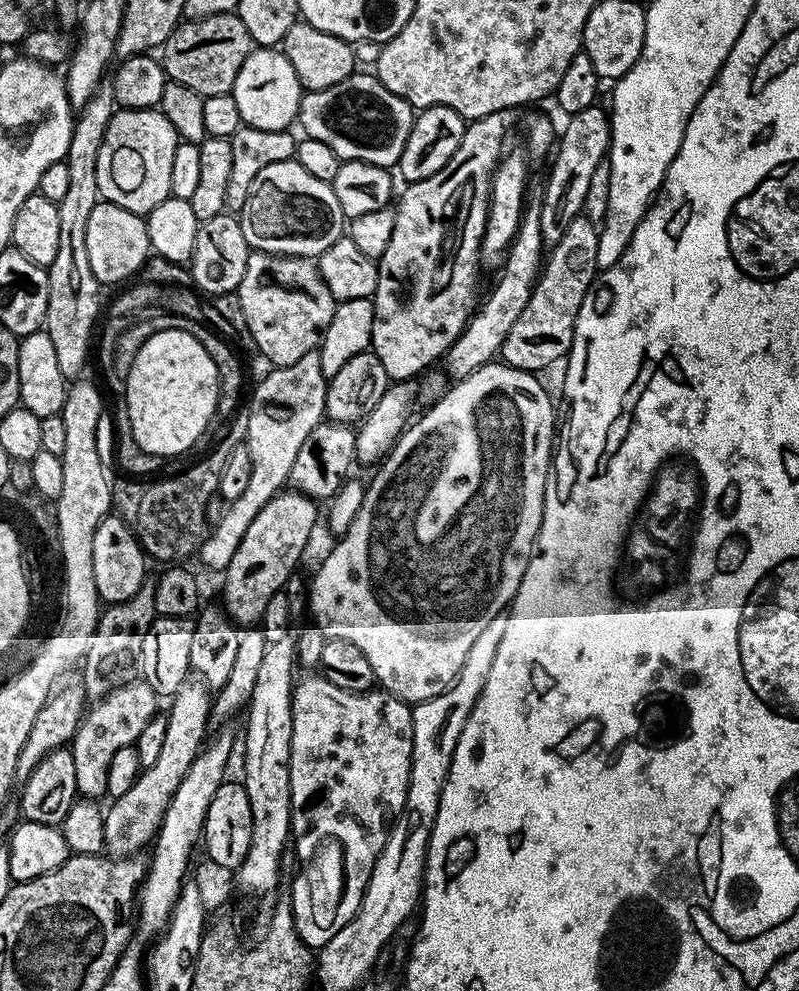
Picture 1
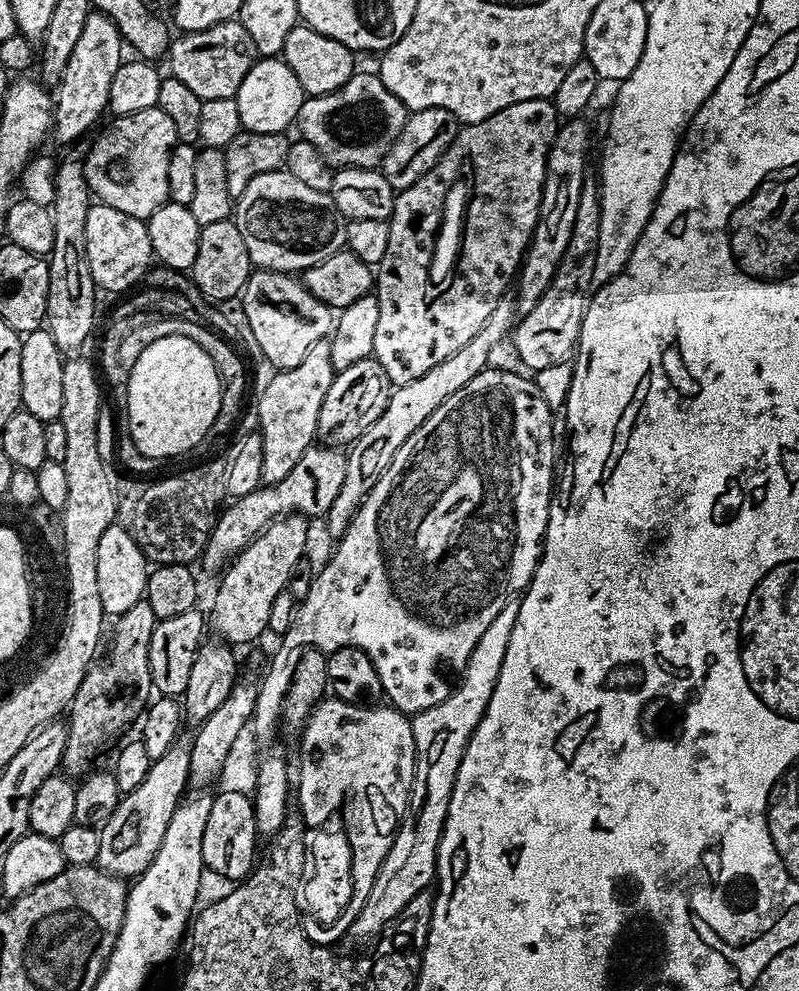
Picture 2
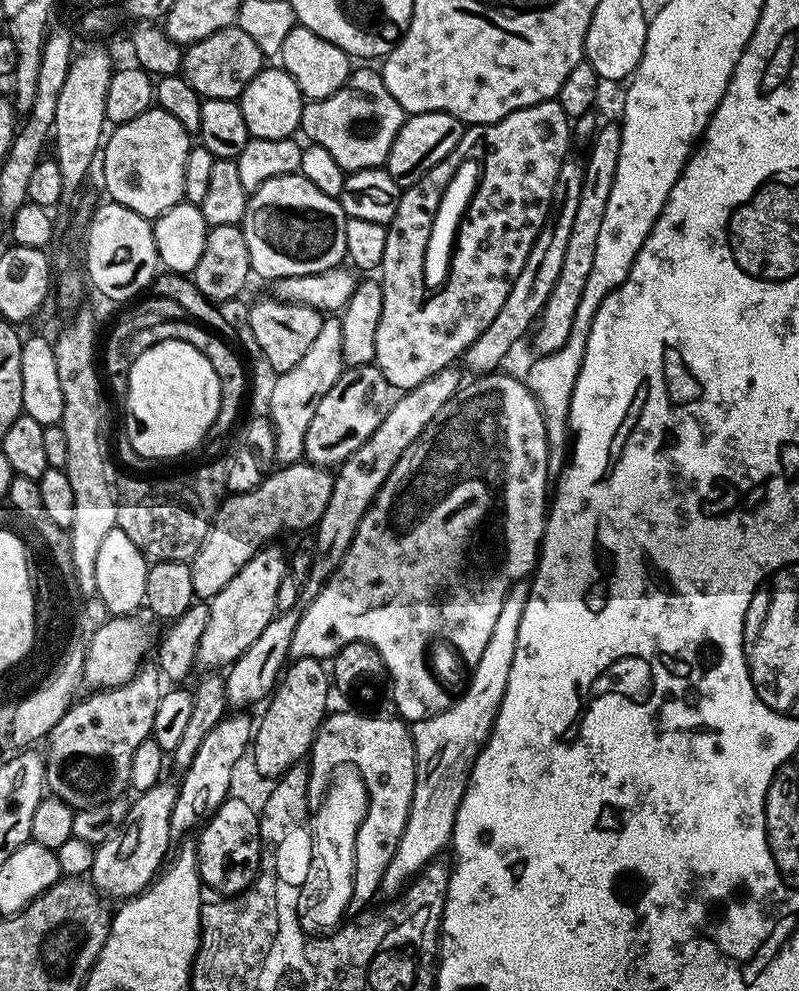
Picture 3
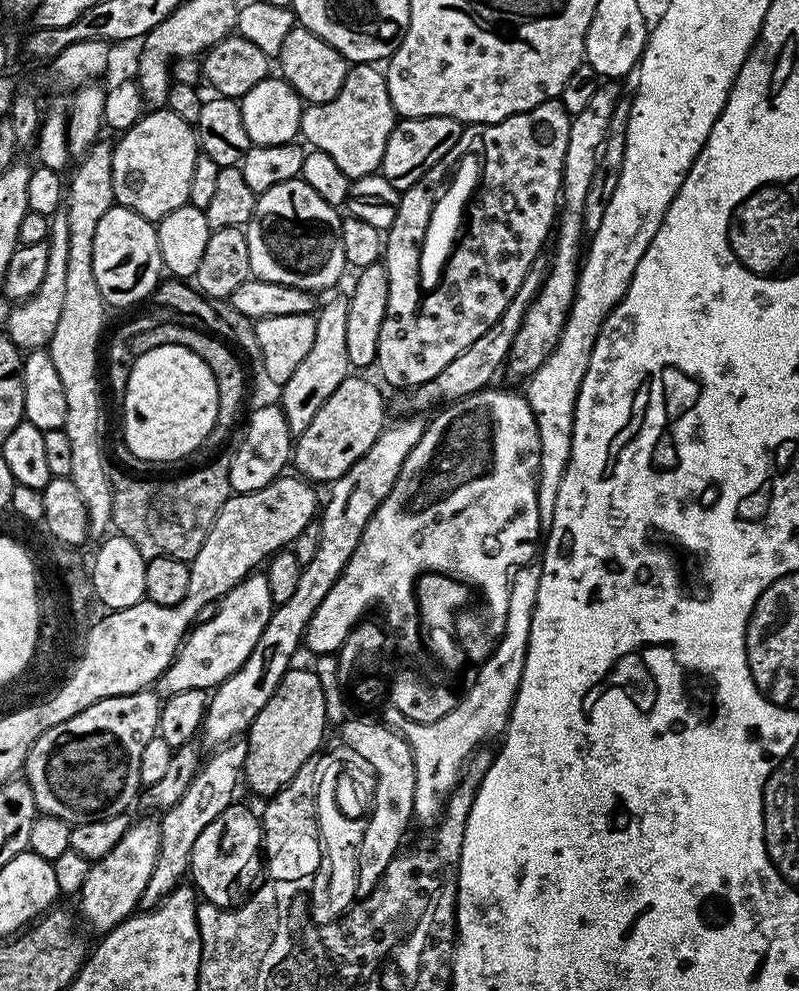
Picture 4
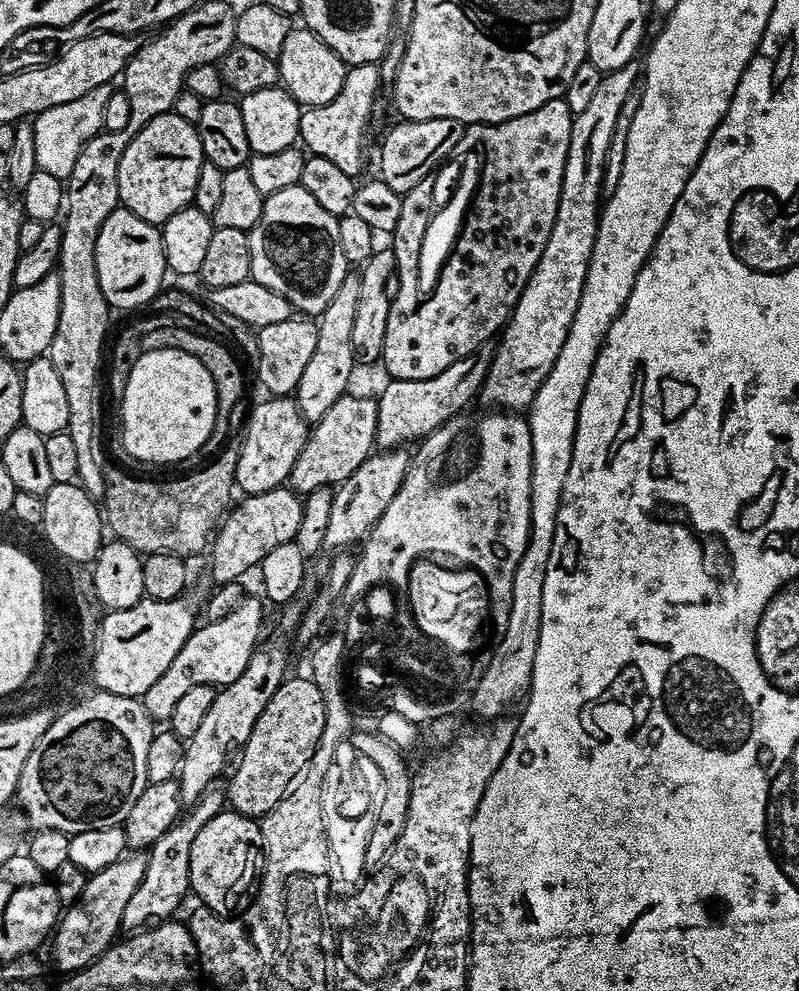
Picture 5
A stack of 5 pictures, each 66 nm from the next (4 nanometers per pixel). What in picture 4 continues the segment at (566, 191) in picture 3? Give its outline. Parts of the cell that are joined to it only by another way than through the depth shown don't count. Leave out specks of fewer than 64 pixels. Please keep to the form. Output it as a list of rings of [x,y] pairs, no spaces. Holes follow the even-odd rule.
[[[541,254],[530,266],[526,278],[522,278],[522,286],[518,286],[518,294],[510,298],[510,306],[502,310],[502,318],[498,318],[498,322],[490,326],[490,330],[486,330],[482,338],[474,342],[474,346],[466,346],[466,350],[462,350],[462,354],[458,354],[458,358],[454,358],[454,362],[450,362],[435,378],[411,389],[412,404],[416,407],[413,409],[424,410],[420,408],[428,408],[431,404],[440,406],[445,402],[461,400],[463,396],[481,392],[483,388],[489,387],[495,381],[492,379],[499,374],[500,368],[502,372],[505,367],[508,352],[514,346],[514,334],[518,334],[522,326],[522,318],[526,318],[526,310],[530,302],[534,302],[534,298],[542,290],[544,279],[548,277],[549,263],[549,257]]]

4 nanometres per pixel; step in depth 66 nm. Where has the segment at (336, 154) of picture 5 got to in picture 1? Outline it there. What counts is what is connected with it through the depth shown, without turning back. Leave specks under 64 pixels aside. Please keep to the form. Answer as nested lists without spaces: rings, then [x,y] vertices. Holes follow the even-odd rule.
[[[353,74],[338,82],[338,86],[317,92],[305,91],[300,97],[298,124],[304,127],[303,135],[310,140],[326,142],[341,162],[357,160],[379,168],[395,169],[402,158],[406,138],[410,138],[413,119],[412,105],[386,90],[372,74]]]

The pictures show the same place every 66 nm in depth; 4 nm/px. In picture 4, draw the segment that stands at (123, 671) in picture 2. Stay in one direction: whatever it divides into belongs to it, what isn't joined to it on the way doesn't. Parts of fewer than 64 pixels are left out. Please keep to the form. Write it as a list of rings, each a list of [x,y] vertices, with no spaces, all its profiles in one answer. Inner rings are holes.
[[[152,690],[107,697],[41,734],[29,750],[22,769],[34,794],[37,813],[62,818],[69,826],[125,815],[135,800],[137,803],[142,788],[138,766],[142,763],[146,742],[158,734],[161,703],[161,697]]]

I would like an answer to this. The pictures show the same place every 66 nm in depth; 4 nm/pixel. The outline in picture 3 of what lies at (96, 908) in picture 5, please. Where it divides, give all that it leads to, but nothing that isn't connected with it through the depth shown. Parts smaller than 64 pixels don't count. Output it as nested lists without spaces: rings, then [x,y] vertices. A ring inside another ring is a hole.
[[[161,782],[150,790],[139,793],[135,797],[136,801],[129,806],[128,813],[123,813],[116,833],[95,845],[96,853],[90,879],[101,896],[113,896],[116,902],[123,902],[140,895],[156,879],[169,855],[168,843],[173,843],[174,840],[170,830],[170,814],[174,810],[176,789],[175,783]]]

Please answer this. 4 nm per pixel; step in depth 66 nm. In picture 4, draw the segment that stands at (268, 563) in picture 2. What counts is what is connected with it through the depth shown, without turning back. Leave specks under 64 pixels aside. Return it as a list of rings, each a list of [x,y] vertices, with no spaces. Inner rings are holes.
[[[248,575],[238,582],[218,601],[215,614],[201,619],[183,638],[172,664],[158,681],[161,697],[167,698],[191,688],[214,690],[250,658],[250,650],[258,646],[258,638],[262,638],[262,630],[266,630],[274,607],[268,577],[258,575]]]

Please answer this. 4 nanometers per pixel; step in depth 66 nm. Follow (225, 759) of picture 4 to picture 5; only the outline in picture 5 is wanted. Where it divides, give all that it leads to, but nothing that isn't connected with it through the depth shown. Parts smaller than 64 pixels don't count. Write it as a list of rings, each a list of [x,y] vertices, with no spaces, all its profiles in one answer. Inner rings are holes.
[[[213,786],[205,790],[196,803],[191,805],[158,842],[146,852],[146,870],[142,882],[138,882],[138,890],[130,897],[130,902],[122,914],[121,929],[125,933],[143,932],[145,928],[155,928],[177,915],[180,903],[190,892],[190,846],[194,846],[194,838],[202,831],[202,826],[210,822],[219,812],[225,811],[226,796],[219,787]]]

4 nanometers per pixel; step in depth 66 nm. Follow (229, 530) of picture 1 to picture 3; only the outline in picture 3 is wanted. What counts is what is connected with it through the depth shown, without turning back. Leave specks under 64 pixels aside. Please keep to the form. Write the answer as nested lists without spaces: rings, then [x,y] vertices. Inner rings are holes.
[[[332,314],[322,322],[322,330],[318,330],[314,342],[310,342],[306,354],[302,354],[298,366],[294,366],[289,372],[279,373],[268,392],[266,415],[272,421],[272,429],[276,435],[277,465],[295,464],[303,457],[306,430],[314,419],[314,410],[318,410],[318,402],[326,398],[330,386],[338,382],[345,367],[342,358],[342,326],[339,315]]]

